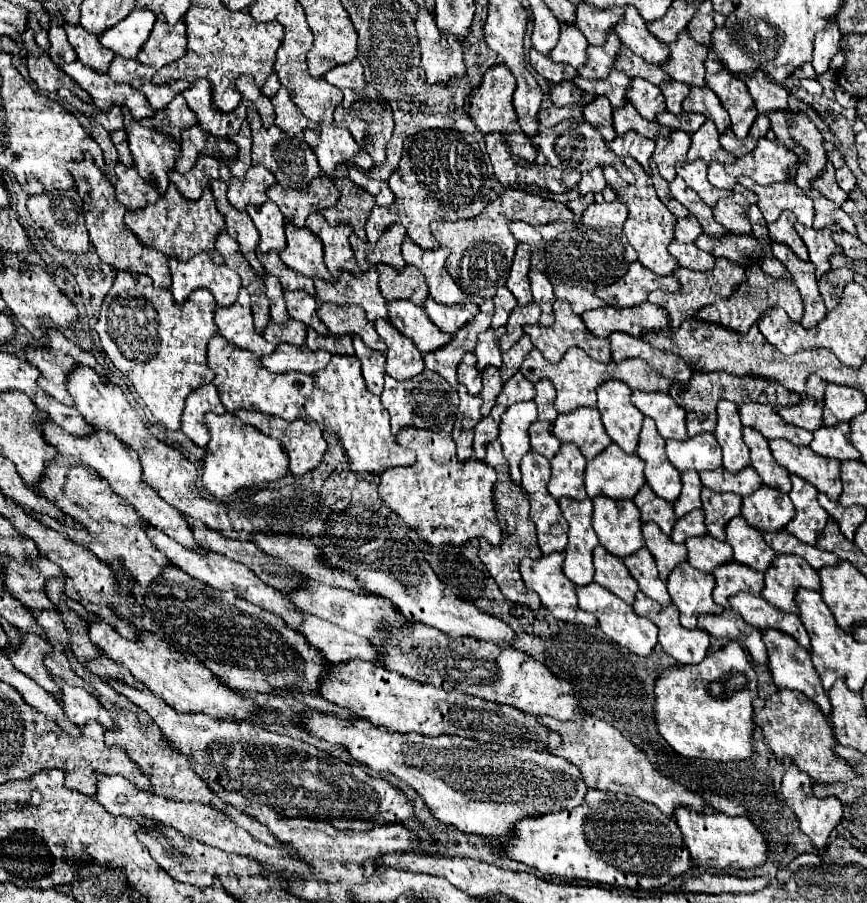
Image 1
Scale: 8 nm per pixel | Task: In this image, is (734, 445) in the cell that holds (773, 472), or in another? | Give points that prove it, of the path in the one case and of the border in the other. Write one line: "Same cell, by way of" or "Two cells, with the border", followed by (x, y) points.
Two cells, with the border (742, 426), (742, 432), (745, 443), (747, 444), (747, 447), (750, 449), (750, 466)

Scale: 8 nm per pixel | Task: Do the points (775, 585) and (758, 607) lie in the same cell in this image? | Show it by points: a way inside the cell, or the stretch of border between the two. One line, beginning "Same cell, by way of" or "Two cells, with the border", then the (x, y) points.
Two cells, with the border (761, 594), (769, 603), (771, 603), (771, 605), (775, 605), (776, 608), (782, 609), (787, 613), (794, 613), (795, 615), (798, 615)

